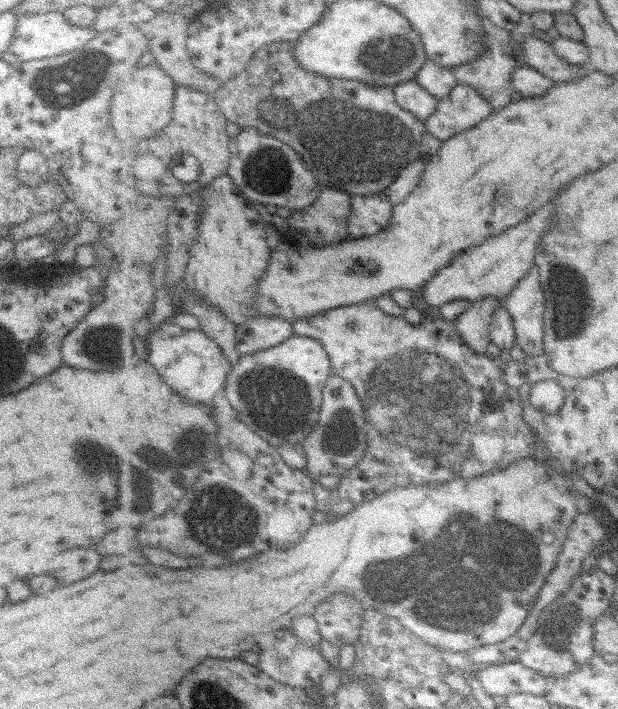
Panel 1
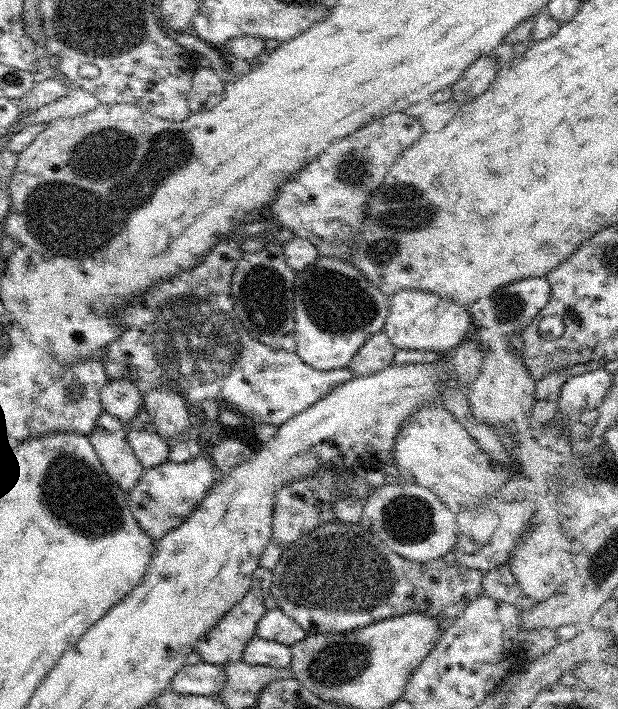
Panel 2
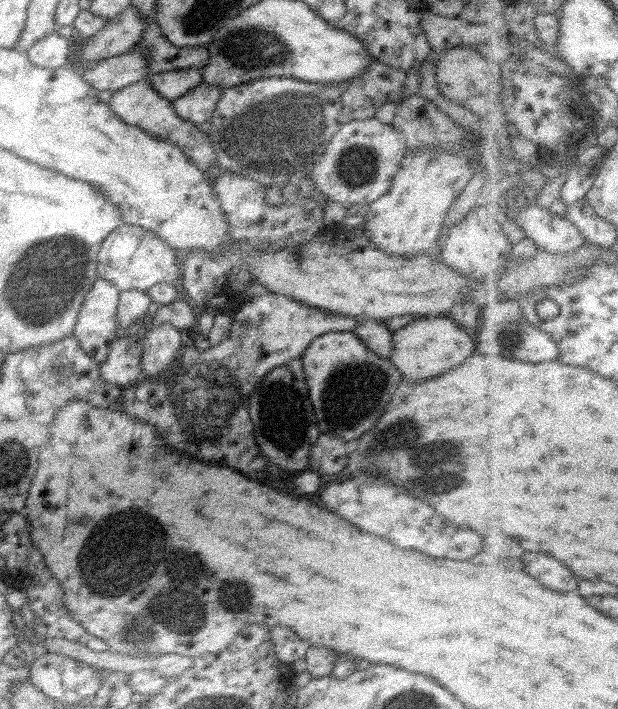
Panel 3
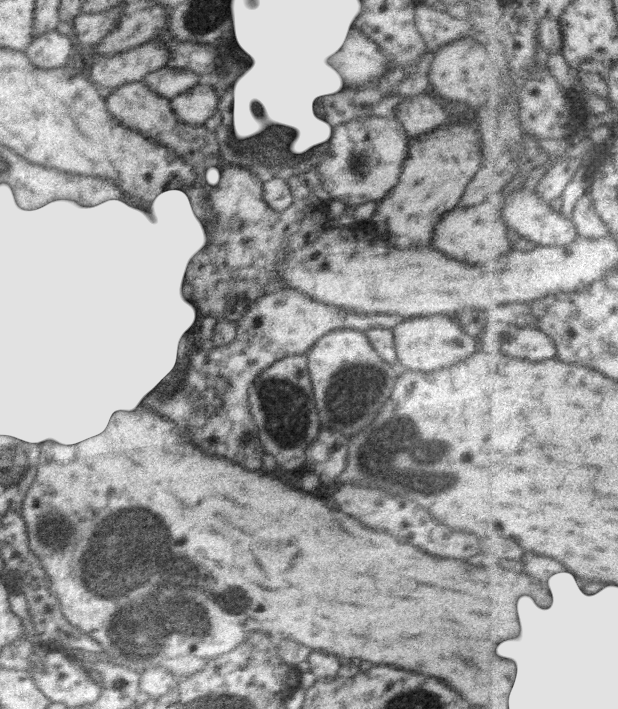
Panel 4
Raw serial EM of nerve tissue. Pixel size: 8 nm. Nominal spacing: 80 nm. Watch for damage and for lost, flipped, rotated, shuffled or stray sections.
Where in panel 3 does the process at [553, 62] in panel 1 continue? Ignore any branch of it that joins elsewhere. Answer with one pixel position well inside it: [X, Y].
[119, 35]

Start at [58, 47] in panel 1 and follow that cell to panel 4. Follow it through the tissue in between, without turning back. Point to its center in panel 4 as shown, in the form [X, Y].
[592, 42]

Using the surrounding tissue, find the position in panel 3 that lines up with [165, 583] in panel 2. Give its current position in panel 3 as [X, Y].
[104, 178]

